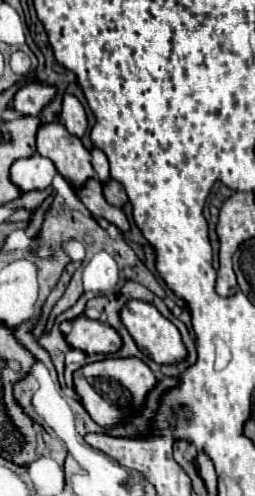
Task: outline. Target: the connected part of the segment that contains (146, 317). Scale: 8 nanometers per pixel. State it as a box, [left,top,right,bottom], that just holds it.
[120,302,188,364]

